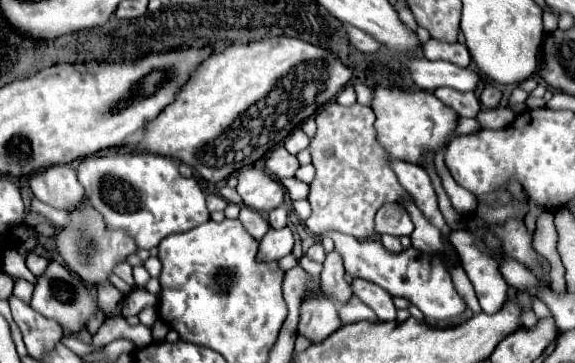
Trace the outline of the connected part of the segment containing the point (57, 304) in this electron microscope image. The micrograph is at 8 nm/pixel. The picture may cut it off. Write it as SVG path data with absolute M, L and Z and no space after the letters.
M52 261L48 265L48 269L44 271L44 275L38 277L36 287L34 287L34 297L30 301L30 307L34 307L40 315L58 321L64 329L78 333L80 329L84 329L84 325L88 323L88 319L100 311L98 301L92 295L92 289L72 271L68 271L64 265L60 265L58 261Z

